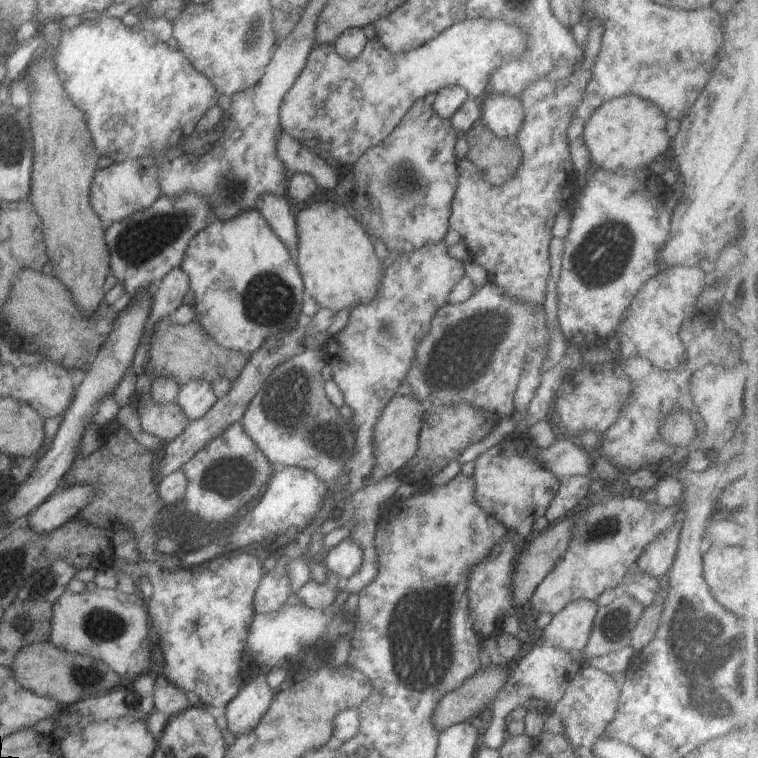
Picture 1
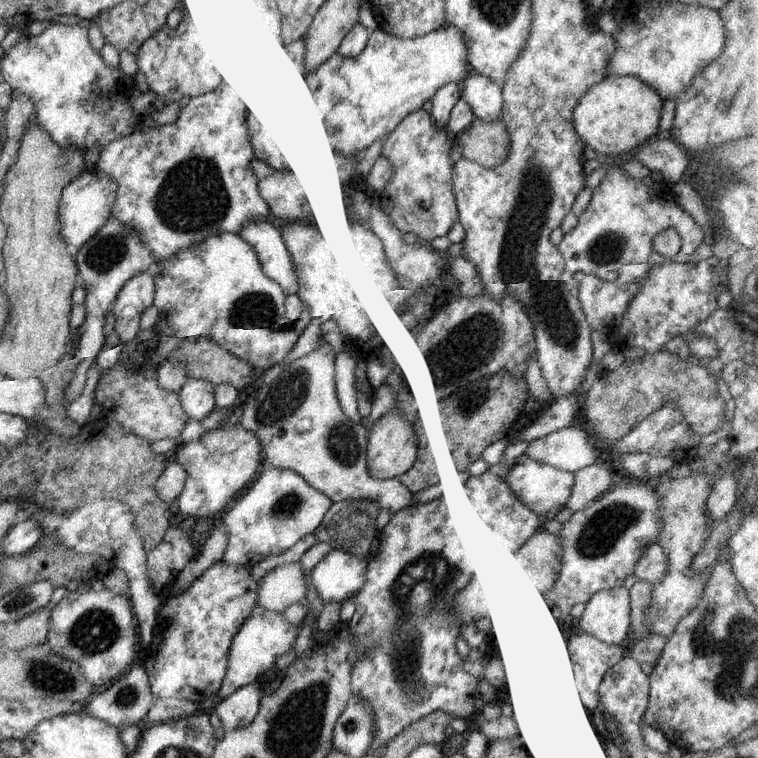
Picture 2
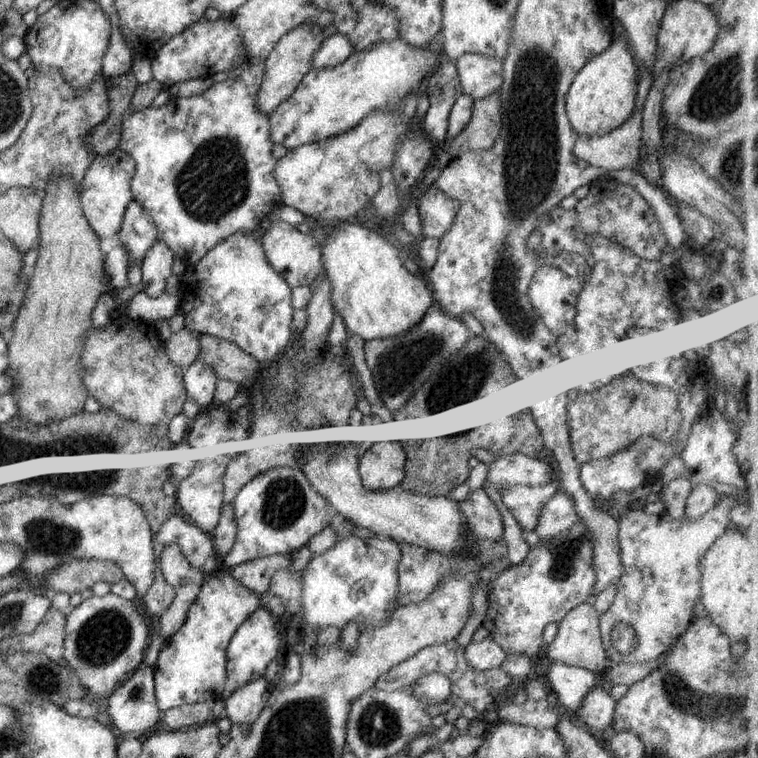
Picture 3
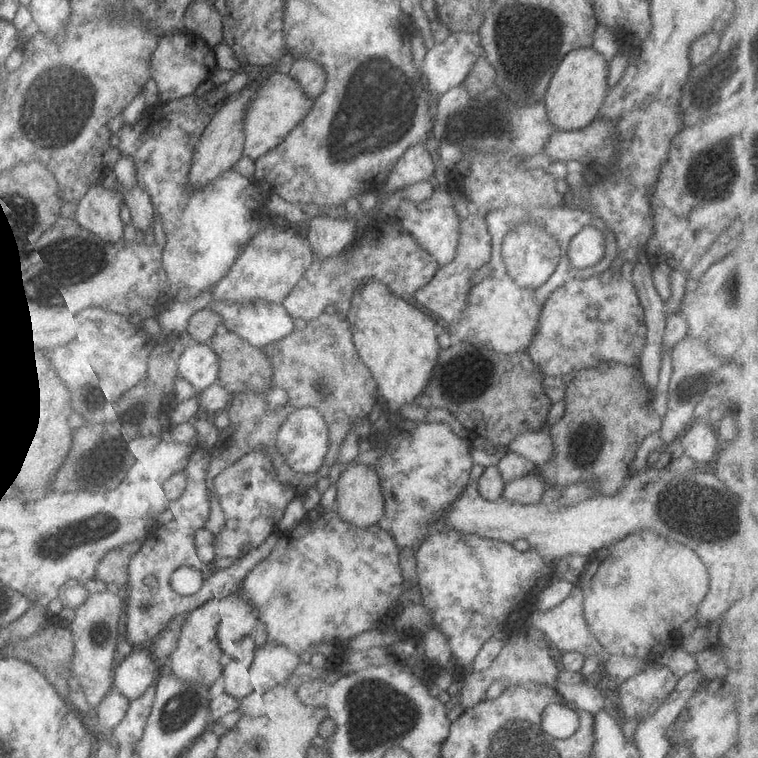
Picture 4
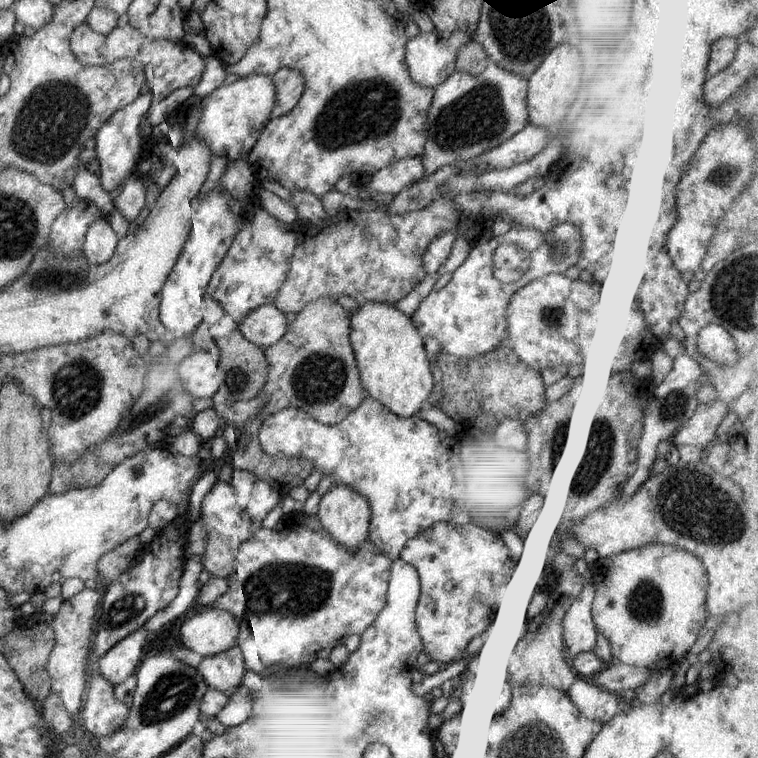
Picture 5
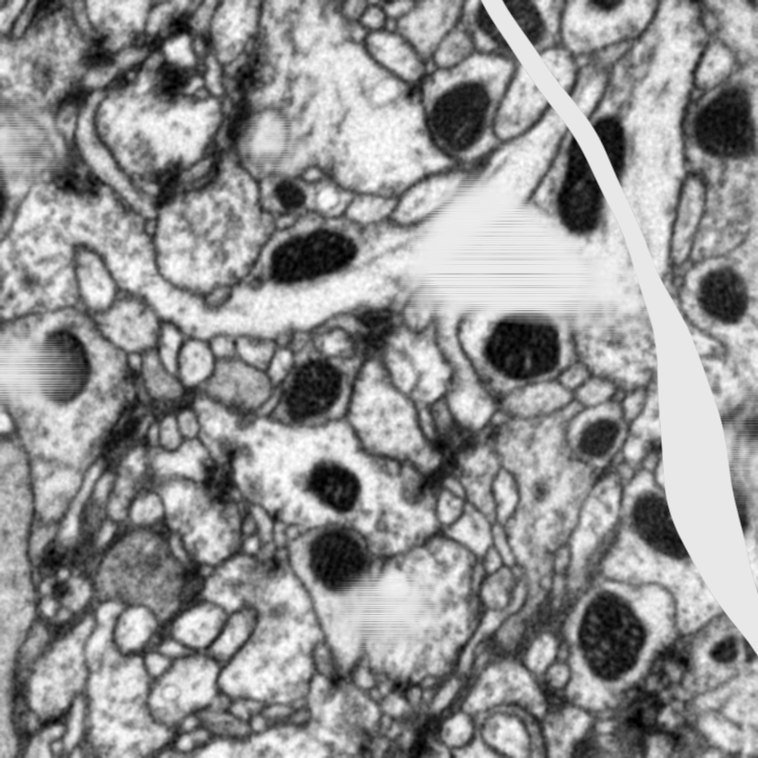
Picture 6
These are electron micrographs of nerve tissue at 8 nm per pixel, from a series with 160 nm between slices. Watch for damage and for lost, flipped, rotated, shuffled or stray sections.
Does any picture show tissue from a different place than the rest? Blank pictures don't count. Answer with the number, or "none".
none

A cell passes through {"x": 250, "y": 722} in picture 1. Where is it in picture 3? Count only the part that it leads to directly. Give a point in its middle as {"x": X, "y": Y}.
{"x": 245, "y": 705}

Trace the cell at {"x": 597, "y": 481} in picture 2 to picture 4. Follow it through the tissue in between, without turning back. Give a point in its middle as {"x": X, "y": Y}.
{"x": 526, "y": 491}

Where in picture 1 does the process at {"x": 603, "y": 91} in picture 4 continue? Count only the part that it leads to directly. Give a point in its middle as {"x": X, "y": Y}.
{"x": 625, "y": 135}

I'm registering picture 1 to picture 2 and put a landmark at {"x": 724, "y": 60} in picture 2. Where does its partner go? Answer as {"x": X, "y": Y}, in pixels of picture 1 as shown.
{"x": 720, "y": 66}

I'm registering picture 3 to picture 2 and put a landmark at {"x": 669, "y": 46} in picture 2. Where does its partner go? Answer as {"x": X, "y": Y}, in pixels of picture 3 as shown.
{"x": 663, "y": 40}

